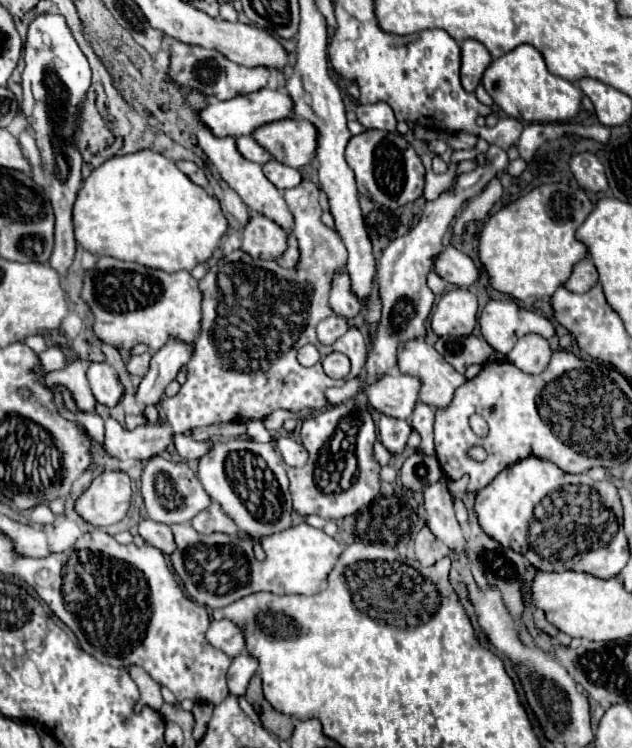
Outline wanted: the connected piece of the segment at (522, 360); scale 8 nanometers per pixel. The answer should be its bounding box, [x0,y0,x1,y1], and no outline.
[508,333,552,375]

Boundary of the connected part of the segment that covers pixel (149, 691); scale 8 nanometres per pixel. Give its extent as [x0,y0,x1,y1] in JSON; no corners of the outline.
[128,667,164,711]

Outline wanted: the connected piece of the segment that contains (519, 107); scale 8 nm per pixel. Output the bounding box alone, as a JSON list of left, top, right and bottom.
[482,45,582,123]

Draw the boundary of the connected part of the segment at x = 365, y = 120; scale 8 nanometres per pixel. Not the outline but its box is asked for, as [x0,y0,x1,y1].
[356,103,396,131]

